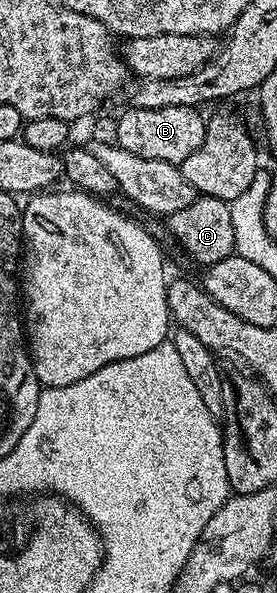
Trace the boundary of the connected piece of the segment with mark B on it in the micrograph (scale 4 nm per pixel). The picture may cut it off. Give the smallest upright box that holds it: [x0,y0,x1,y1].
[116,106,206,165]

